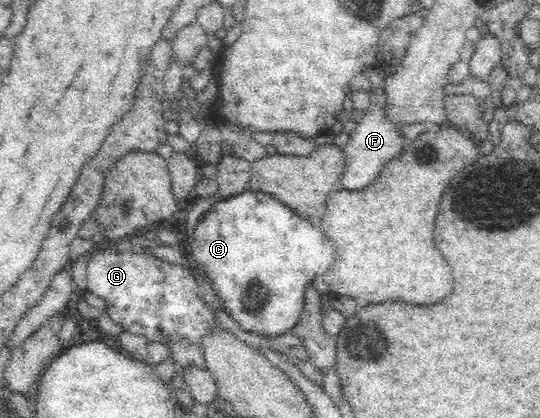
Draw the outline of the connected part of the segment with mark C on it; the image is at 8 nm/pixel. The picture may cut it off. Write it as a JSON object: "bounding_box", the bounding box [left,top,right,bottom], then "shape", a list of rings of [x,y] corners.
{"bounding_box":[186,189,334,338],"shape":[[[250,189],[215,203],[195,226],[186,249],[196,268],[210,280],[221,310],[240,330],[264,338],[280,338],[290,334],[298,324],[305,305],[305,292],[311,282],[326,273],[334,262],[334,244],[321,228],[308,224],[295,210],[276,202],[267,194]]]}

